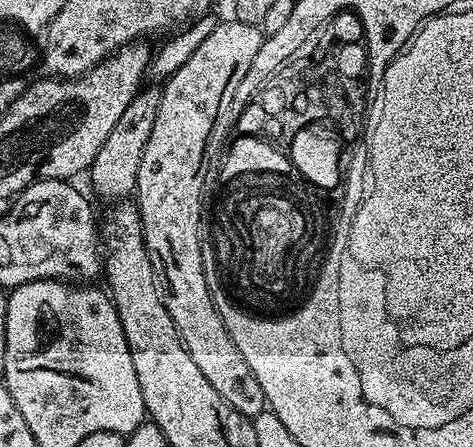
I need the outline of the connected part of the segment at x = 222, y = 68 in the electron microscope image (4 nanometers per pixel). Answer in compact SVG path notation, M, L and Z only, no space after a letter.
M229 18L225 24L217 22L202 46L163 81L158 118L154 118L150 142L142 150L142 166L138 166L134 193L148 257L162 277L164 305L184 349L194 358L206 382L234 410L249 418L265 411L264 391L246 358L234 346L206 286L206 257L200 249L200 195L204 192L204 151L212 128L214 132L217 127L218 106L227 102L238 82L242 82L246 70L250 70L250 62L262 50L264 38L263 31L255 24L235 18Z

